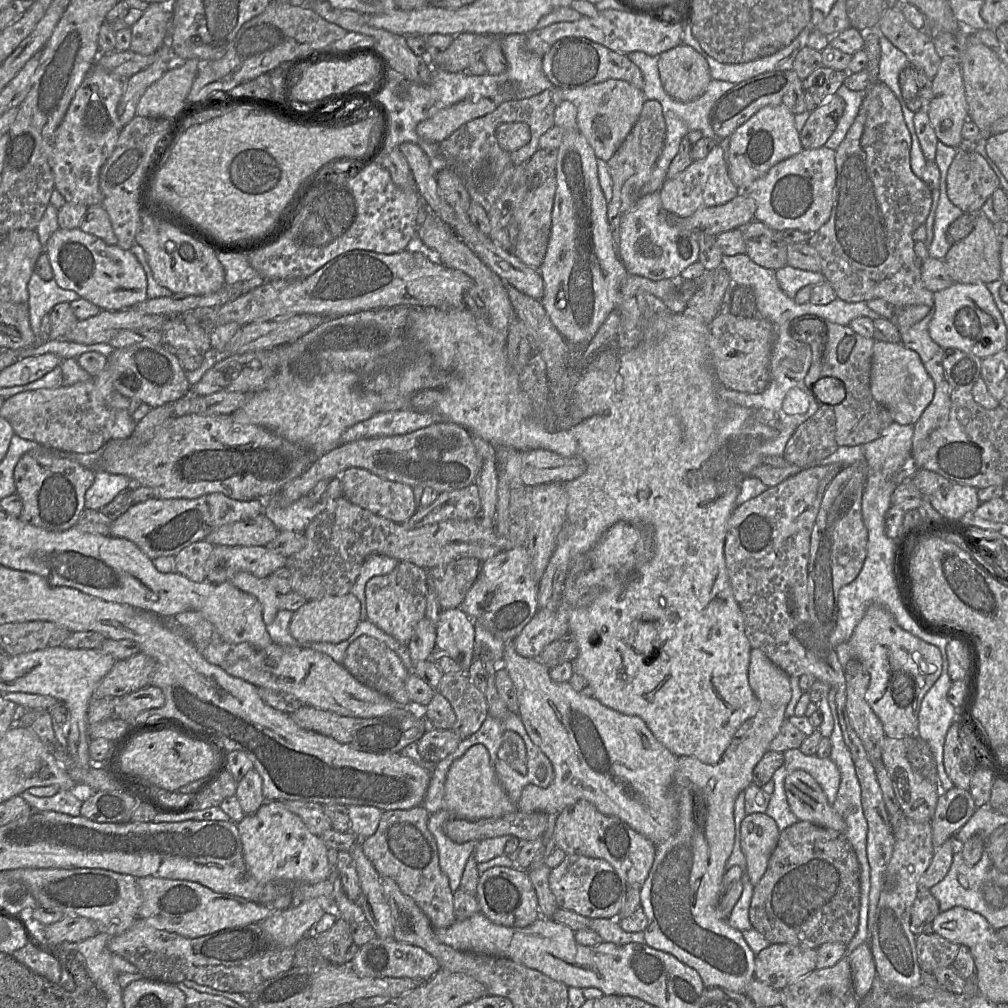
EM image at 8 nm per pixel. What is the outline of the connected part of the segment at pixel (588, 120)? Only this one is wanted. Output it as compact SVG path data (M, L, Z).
M619 79L606 81L577 88L551 89L557 101L571 101L577 108L577 129L592 147L597 159L607 162L624 142L637 122L643 103L646 100L644 91Z

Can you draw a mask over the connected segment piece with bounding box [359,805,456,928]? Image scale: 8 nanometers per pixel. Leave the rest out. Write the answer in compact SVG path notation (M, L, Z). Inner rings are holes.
M422 805L409 810L383 811L376 832L359 841L379 875L393 879L400 890L416 902L434 928L446 928L456 921L454 892L440 868L436 840L428 829L429 818L429 812Z

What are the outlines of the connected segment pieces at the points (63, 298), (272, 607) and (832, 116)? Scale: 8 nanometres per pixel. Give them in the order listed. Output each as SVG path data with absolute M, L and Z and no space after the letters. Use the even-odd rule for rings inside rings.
M35 271L28 282L30 326L37 337L40 334L41 321L44 315L61 302L72 302L80 296L58 286L54 279L45 281Z
M238 572L229 582L239 590L253 595L259 601L262 608L263 621L266 626L274 621L279 611L279 594L269 577L258 578L248 572Z
M833 95L811 110L805 125L799 131L803 148L815 149L825 146L827 140L837 128L844 108L844 99L838 95Z

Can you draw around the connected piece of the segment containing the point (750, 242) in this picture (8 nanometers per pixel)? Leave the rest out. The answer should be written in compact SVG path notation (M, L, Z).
M753 220L738 228L746 245L746 255L767 269L778 270L788 264L784 238L764 223Z

